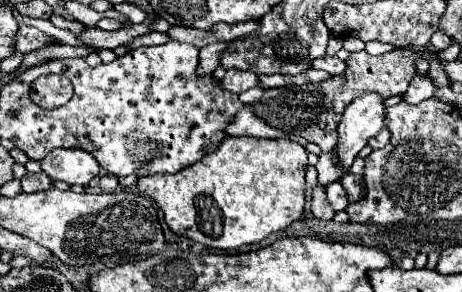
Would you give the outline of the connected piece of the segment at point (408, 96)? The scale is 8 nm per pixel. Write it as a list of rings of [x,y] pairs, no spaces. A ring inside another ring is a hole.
[[[417,75],[417,77],[413,79],[413,83],[409,85],[407,93],[403,95],[403,101],[409,103],[409,105],[415,105],[415,103],[421,103],[421,101],[425,101],[425,99],[431,99],[433,93],[435,93],[435,87],[433,87],[431,79],[429,79],[429,77],[421,79],[421,77]]]

